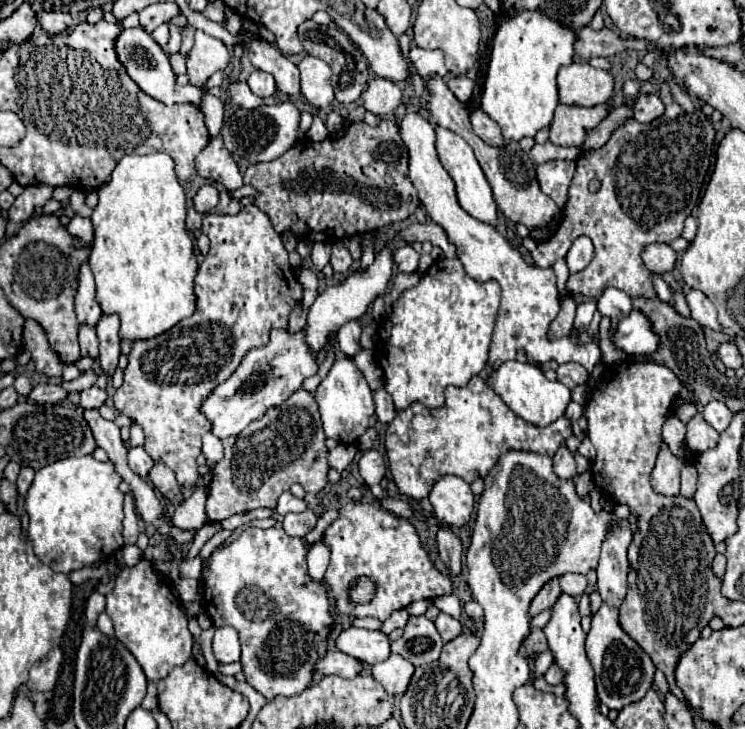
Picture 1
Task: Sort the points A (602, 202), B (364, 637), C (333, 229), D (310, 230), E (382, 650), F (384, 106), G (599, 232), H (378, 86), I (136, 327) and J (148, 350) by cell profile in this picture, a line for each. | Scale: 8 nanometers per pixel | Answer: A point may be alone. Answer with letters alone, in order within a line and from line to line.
A G
B E
C D
F H
I
J

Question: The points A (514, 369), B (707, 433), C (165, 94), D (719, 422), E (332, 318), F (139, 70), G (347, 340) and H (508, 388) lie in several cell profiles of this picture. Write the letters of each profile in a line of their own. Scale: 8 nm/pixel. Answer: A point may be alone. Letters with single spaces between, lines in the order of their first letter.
A H
B
C F
D
E
G

